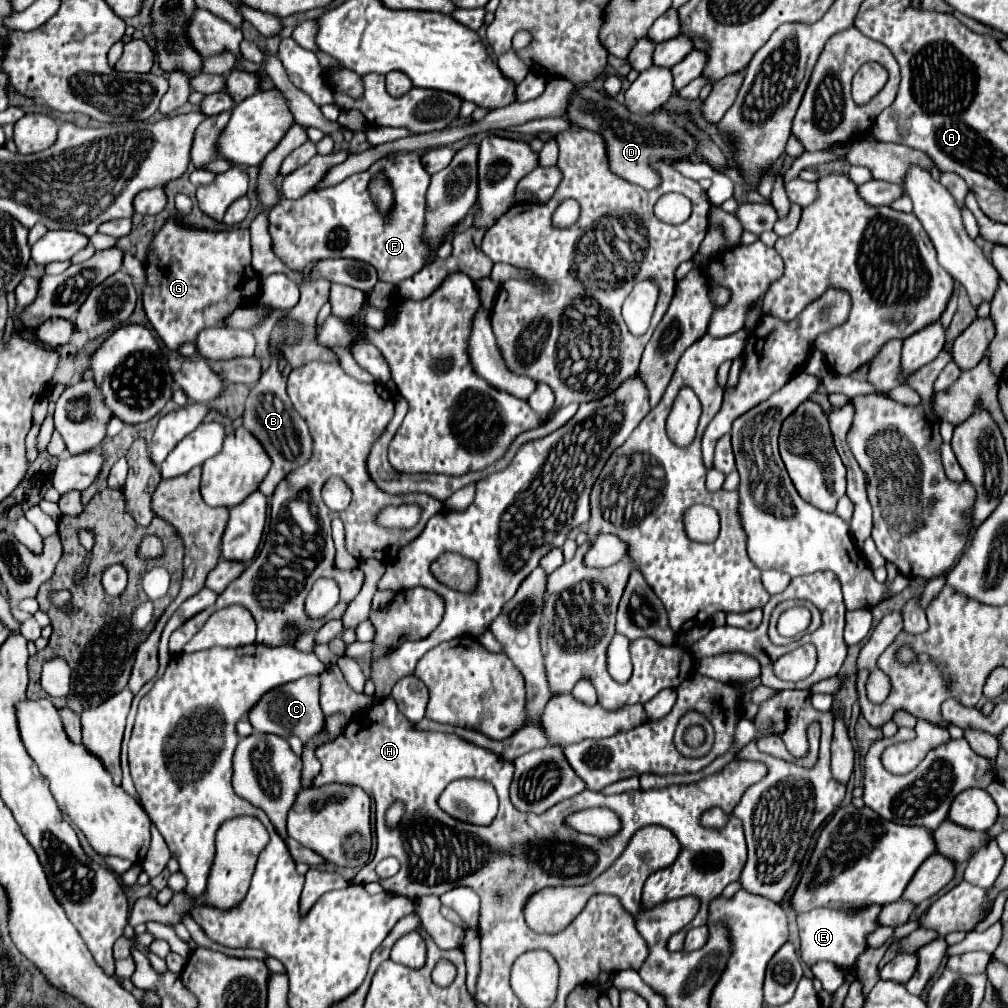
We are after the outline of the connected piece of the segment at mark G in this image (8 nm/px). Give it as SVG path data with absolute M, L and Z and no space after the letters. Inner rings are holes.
M168 218L148 244L144 270L146 286L142 302L146 316L170 350L178 350L184 342L194 342L206 328L222 328L224 320L242 304L254 302L260 294L260 278L250 266L250 232L248 228L232 228L212 232L182 224Z

